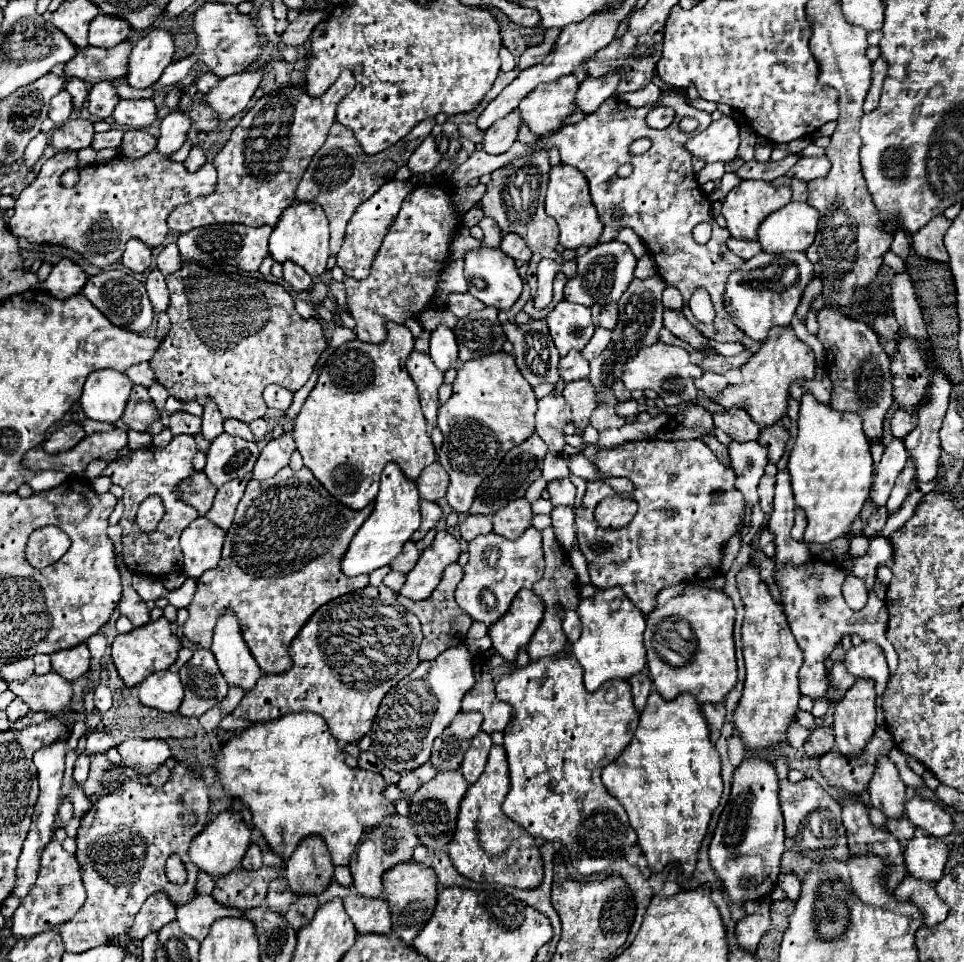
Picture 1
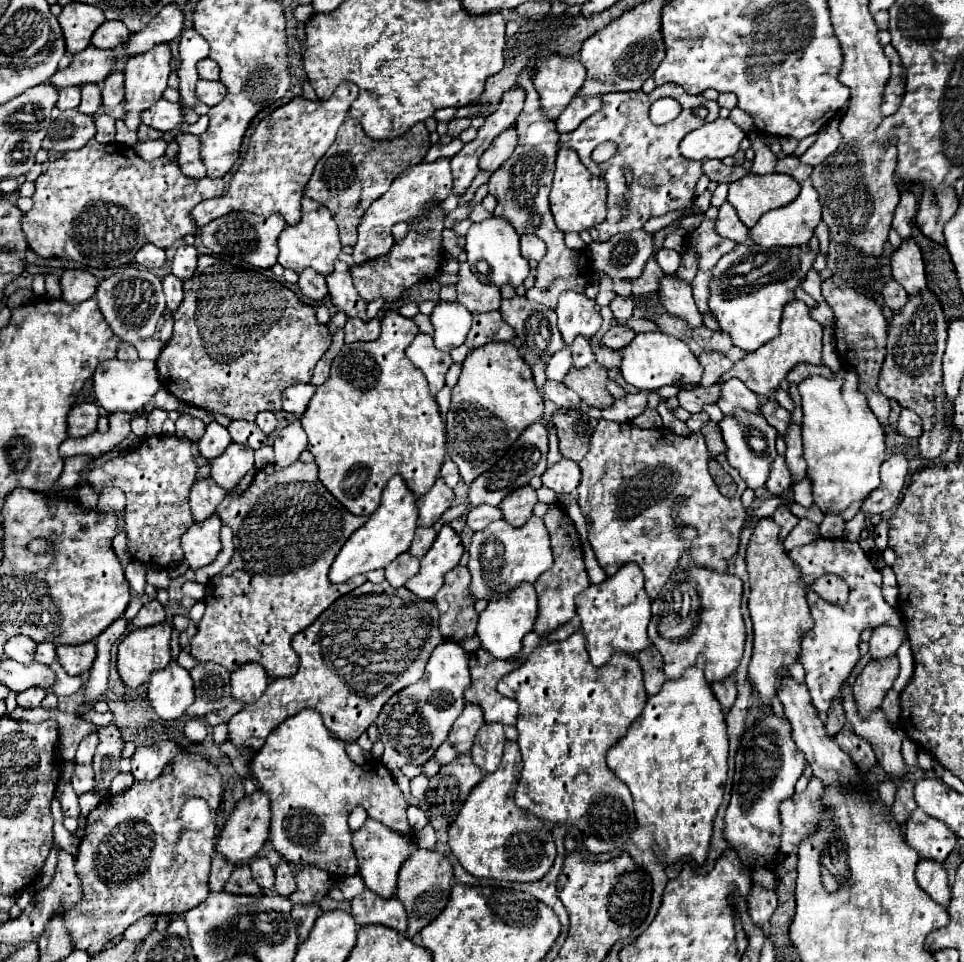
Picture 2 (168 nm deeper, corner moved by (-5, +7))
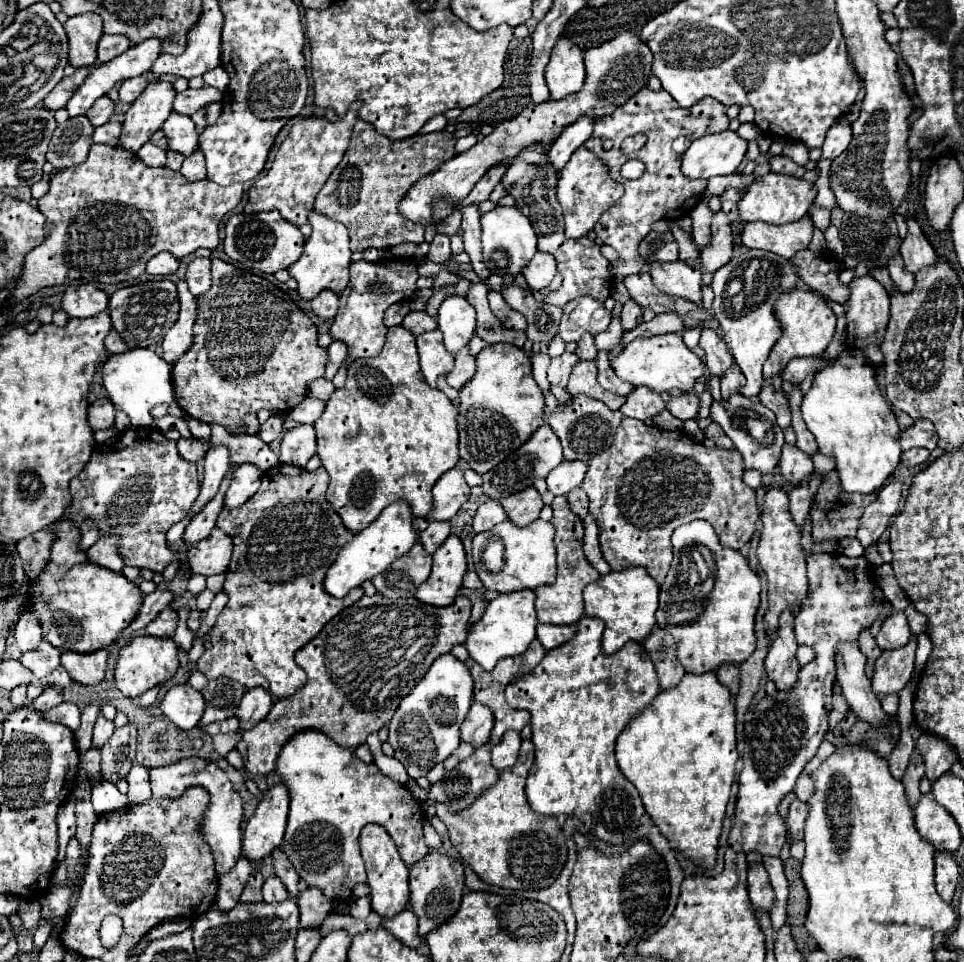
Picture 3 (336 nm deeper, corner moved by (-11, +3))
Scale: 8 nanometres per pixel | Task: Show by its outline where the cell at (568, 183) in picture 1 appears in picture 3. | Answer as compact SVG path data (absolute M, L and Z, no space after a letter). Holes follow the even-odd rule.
M580 146L572 154L568 164L562 168L556 188L558 188L558 202L564 212L566 238L586 236L594 228L594 224L600 220L600 216L604 212L608 212L624 194L624 186L614 182L608 174L606 166L602 162L598 162L598 158L584 146Z

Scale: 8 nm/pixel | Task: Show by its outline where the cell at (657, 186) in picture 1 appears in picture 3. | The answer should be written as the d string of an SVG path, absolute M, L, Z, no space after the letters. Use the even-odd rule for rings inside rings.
M644 88L638 94L634 94L634 98L630 98L626 104L618 106L612 114L606 114L604 118L596 118L594 132L584 142L584 146L590 152L594 152L608 166L610 176L616 182L624 184L624 188L626 188L626 192L618 200L618 204L612 206L594 226L596 236L618 252L618 260L610 262L610 270L612 270L610 274L612 274L614 282L622 282L626 276L642 270L642 262L626 262L626 260L634 258L634 250L636 250L638 242L642 240L642 236L646 236L650 232L652 222L680 218L680 216L688 214L700 202L700 196L706 190L706 180L690 180L680 172L682 154L686 152L686 148L690 146L692 140L712 134L712 132L722 132L728 128L728 124L730 124L730 118L726 114L726 106L714 98L704 98L690 108L678 108L678 104L674 102L674 98L668 92L664 92L664 90L654 92L650 88ZM634 134L644 134L646 144L638 152L632 152L626 156L620 150L620 144L624 138L634 136ZM604 140L612 140L612 144L614 144L612 150L602 148ZM628 158L636 158L646 164L642 178L624 180L620 176L620 166Z

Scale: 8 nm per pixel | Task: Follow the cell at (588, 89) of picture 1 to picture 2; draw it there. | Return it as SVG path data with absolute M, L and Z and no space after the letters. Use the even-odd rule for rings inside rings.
M576 96L576 98L572 98L572 102L564 108L560 118L556 118L556 130L560 134L568 134L570 130L576 130L576 126L580 126L580 122L584 122L594 112L598 112L600 106L602 106L600 96L592 96L592 98Z

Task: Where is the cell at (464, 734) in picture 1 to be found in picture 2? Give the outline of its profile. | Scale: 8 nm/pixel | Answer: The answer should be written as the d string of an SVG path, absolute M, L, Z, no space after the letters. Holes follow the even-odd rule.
M466 704L466 708L462 710L462 714L456 718L452 732L448 736L448 740L452 742L452 746L464 754L470 752L472 744L474 744L474 736L478 732L478 728L484 724L484 714L480 710L480 706L476 704Z

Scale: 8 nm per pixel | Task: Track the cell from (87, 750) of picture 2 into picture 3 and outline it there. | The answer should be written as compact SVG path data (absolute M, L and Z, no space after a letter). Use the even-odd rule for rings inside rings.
M102 714L98 716L98 720L96 720L96 726L94 726L94 736L92 736L92 746L94 748L102 748L108 740L110 740L110 736L112 736L112 732L114 732L114 722L110 722L110 720L106 720Z

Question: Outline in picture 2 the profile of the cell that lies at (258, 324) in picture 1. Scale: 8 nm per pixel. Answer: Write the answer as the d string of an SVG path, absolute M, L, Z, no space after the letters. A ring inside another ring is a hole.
M200 256L198 258L198 268L192 280L184 282L184 302L180 304L180 308L174 314L174 334L170 338L170 342L162 348L162 354L158 356L158 374L160 374L160 382L162 386L174 394L178 400L190 404L190 406L198 406L204 408L208 412L218 412L224 416L230 416L234 420L254 420L258 416L258 412L262 410L272 410L272 412L280 412L282 410L282 392L288 386L300 384L300 382L310 382L312 370L316 366L316 362L324 356L324 352L328 350L332 342L332 336L328 334L328 328L318 324L316 320L316 312L312 306L306 306L292 290L284 288L280 282L276 280L264 280L264 282L248 282L248 284L236 284L234 278L224 278L220 272L220 262L214 260L212 256Z

